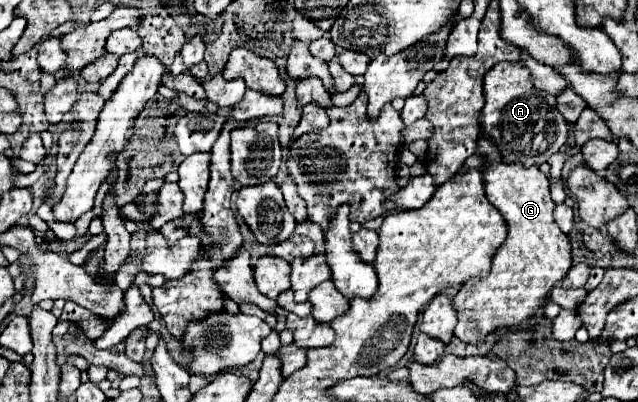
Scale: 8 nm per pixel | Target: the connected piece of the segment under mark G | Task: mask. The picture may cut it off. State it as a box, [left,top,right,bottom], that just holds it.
[453,133,571,343]

